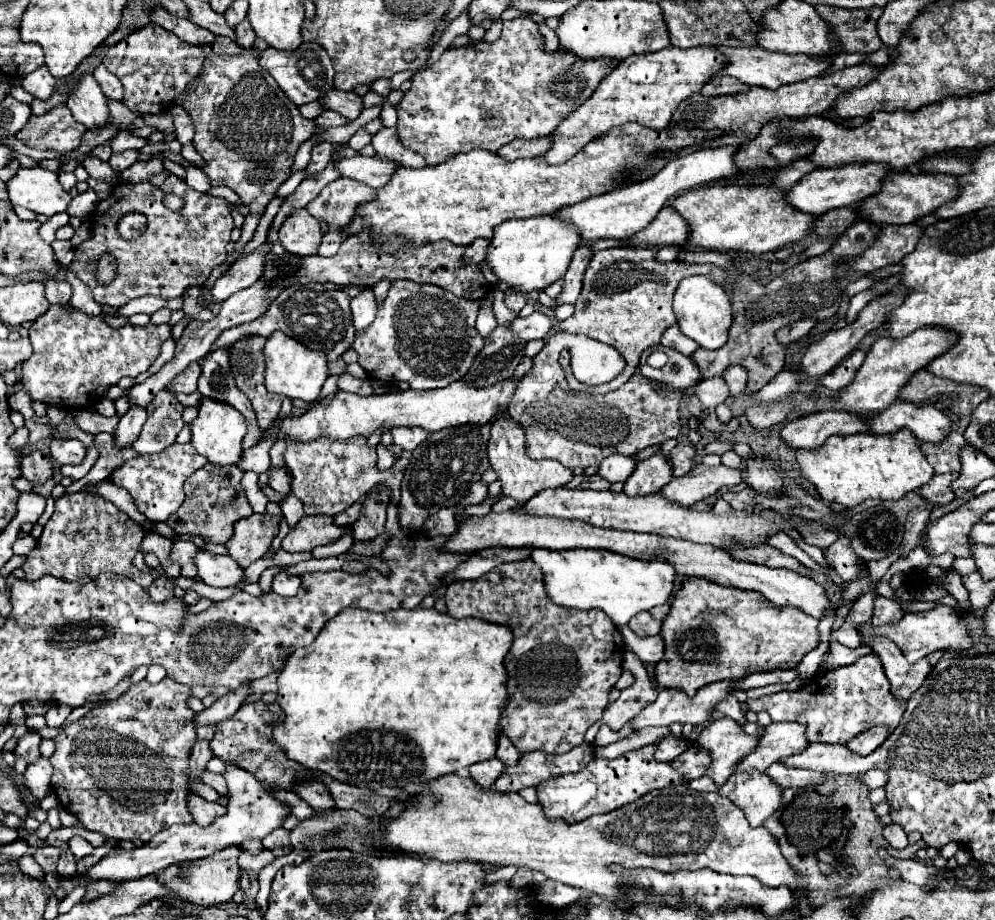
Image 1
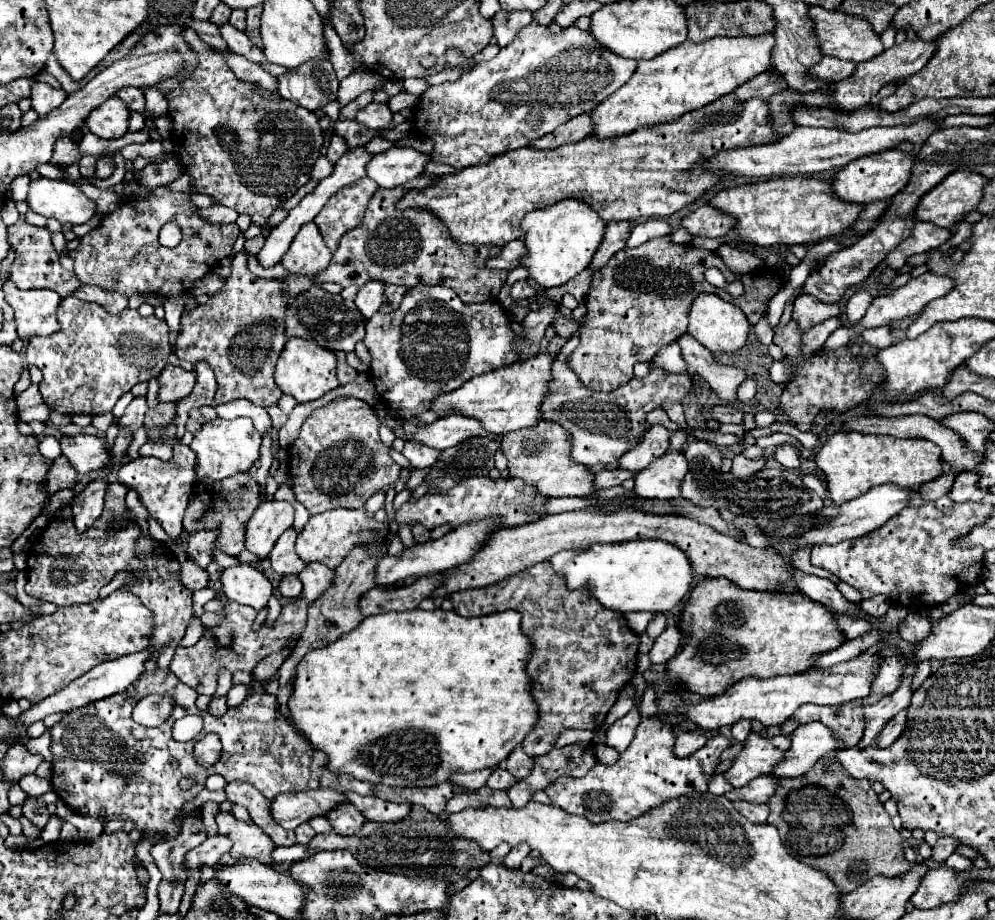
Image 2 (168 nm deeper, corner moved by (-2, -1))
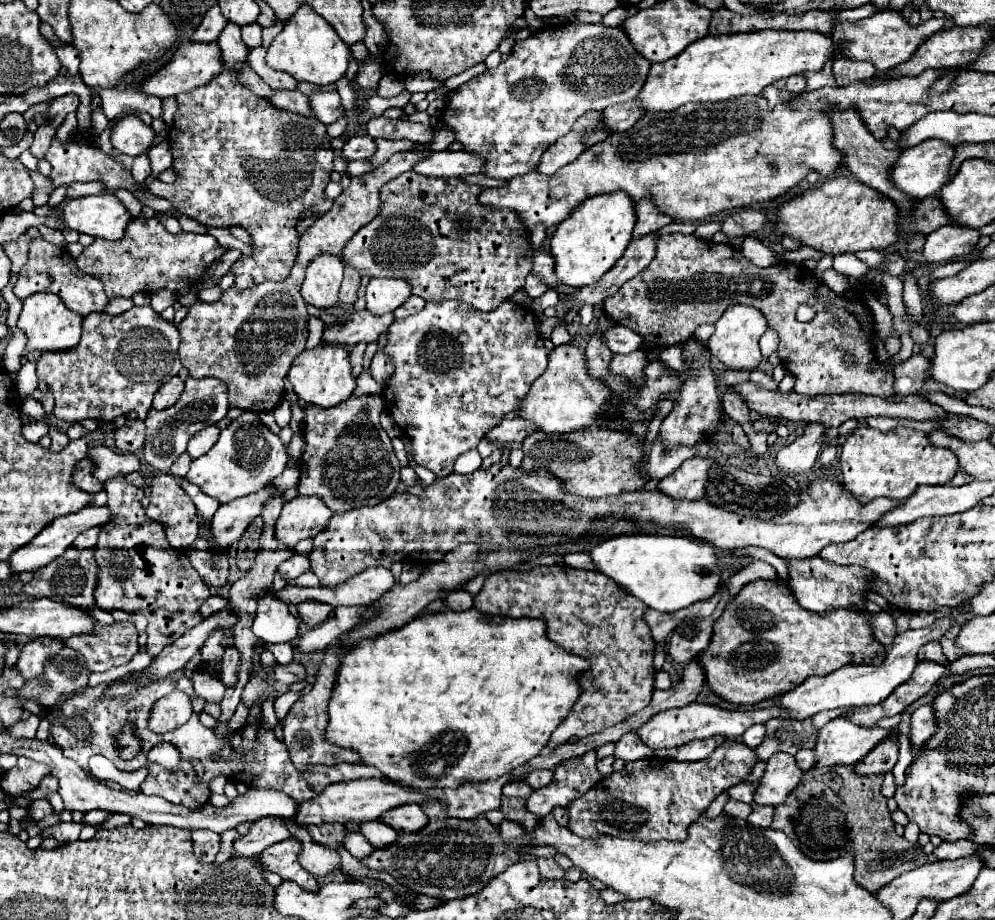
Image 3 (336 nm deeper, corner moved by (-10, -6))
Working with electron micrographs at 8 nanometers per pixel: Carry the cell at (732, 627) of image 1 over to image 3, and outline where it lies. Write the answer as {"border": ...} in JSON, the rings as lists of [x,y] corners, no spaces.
{"border":[[[756,580],[746,584],[738,596],[734,596],[724,614],[714,624],[712,642],[706,652],[698,656],[706,680],[710,688],[724,700],[734,704],[758,704],[768,698],[776,698],[786,694],[788,690],[800,686],[808,676],[824,676],[846,664],[860,662],[882,662],[886,656],[886,648],[872,638],[872,626],[868,626],[866,618],[852,610],[832,610],[832,612],[810,612],[804,610],[788,586],[780,586],[776,580]]]}

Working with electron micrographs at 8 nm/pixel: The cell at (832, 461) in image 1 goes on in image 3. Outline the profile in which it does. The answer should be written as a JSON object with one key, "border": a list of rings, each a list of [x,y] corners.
{"border":[[[858,426],[842,444],[840,470],[846,490],[850,490],[860,502],[866,504],[878,496],[904,500],[922,484],[948,484],[958,472],[958,458],[948,448],[932,446],[926,432],[912,428],[880,432],[868,426]]]}

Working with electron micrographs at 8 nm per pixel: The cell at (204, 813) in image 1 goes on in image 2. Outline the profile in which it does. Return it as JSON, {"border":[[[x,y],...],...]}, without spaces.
{"border":[[[220,811],[216,813],[216,825],[218,825],[218,835],[224,835],[234,843],[230,849],[230,855],[234,859],[254,857],[266,865],[274,863],[272,859],[274,843],[256,825],[246,825],[238,821],[232,813],[220,813]]]}

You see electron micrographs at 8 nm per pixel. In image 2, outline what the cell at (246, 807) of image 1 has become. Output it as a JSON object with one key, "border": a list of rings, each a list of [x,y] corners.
{"border":[[[316,789],[316,791],[302,791],[302,793],[280,793],[270,803],[272,819],[284,827],[286,831],[296,829],[300,823],[316,817],[326,815],[338,803],[346,801],[344,793],[336,793],[330,789]]]}

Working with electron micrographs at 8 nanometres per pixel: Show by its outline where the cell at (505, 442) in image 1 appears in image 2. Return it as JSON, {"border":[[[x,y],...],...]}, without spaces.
{"border":[[[540,421],[540,425],[534,425],[532,429],[518,429],[512,433],[504,433],[502,441],[500,441],[500,449],[502,449],[504,457],[508,459],[510,477],[520,477],[526,485],[536,487],[536,491],[542,495],[548,495],[548,497],[584,497],[584,495],[594,491],[594,487],[592,487],[594,475],[588,471],[588,467],[584,473],[584,465],[578,465],[570,459],[570,441],[568,441],[564,429],[556,423]]]}

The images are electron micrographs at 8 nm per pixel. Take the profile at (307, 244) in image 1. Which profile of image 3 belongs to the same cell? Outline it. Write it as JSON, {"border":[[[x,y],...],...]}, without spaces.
{"border":[[[320,254],[310,262],[302,284],[302,298],[316,308],[338,306],[338,290],[342,284],[344,266],[336,256]]]}

